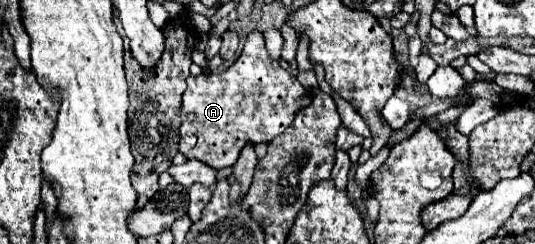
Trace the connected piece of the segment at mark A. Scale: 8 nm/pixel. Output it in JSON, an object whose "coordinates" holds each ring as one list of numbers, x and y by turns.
{"coordinates":[[261,31,247,35,241,57,223,73,187,77,181,103,179,151,213,169,233,167,245,143,269,143,291,125,294,113,311,103,311,94,269,57]]}

